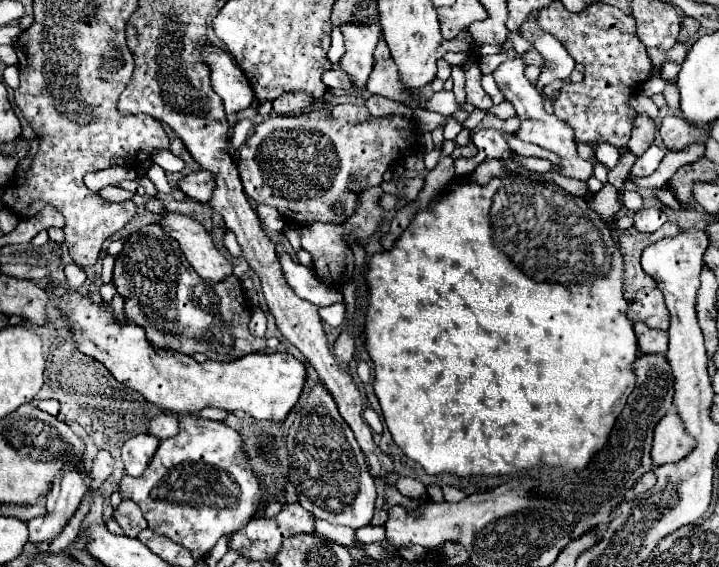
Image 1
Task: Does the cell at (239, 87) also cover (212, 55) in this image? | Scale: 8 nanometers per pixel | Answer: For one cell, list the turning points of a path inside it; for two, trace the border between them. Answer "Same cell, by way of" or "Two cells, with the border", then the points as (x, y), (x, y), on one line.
Same cell, by way of (221, 78)

